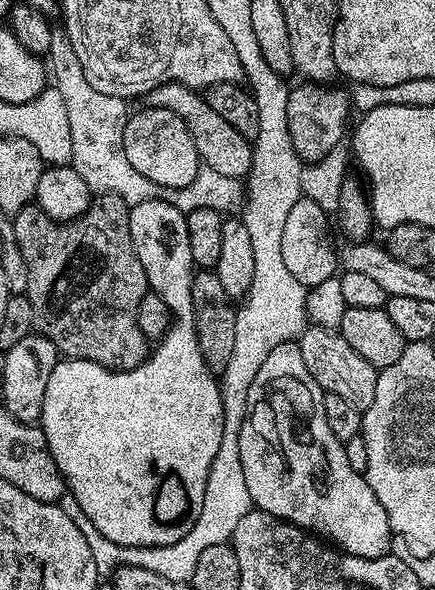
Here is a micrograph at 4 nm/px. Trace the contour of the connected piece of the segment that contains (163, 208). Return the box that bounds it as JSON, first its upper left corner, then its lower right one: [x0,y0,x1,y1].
[41,198,223,546]

